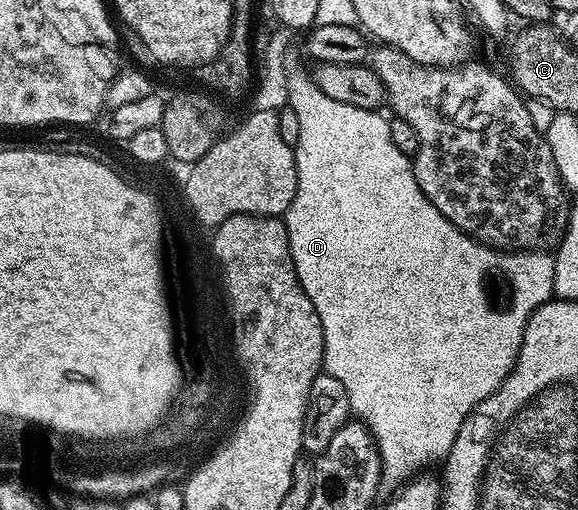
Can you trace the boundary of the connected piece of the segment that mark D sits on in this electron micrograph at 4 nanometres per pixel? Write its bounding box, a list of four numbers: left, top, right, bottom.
[283,80,555,491]

